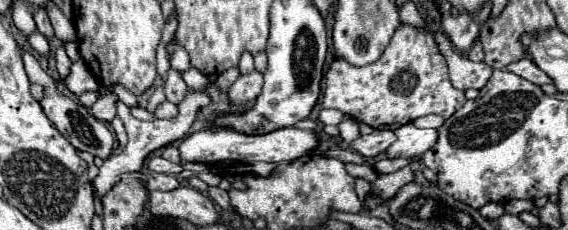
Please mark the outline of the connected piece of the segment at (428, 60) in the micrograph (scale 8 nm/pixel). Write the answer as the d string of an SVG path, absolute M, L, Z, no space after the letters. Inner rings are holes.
M400 24L384 54L368 66L352 66L346 60L334 60L326 74L326 92L322 108L336 108L366 122L372 128L396 130L420 116L438 114L448 120L462 108L466 96L452 88L448 80L446 58L438 50L434 34L426 26Z

